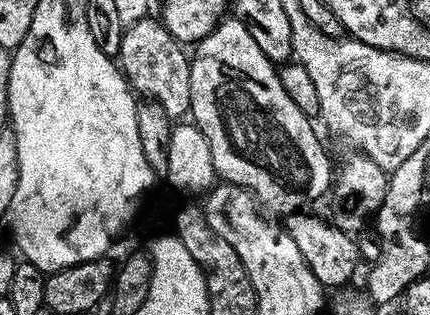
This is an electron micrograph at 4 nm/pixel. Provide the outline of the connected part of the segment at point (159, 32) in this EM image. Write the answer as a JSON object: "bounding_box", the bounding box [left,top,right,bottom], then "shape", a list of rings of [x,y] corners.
{"bounding_box":[116,18,191,118],"shape":[[[144,18],[124,29],[122,45],[119,46],[116,59],[134,93],[159,102],[159,106],[163,106],[163,110],[169,117],[177,118],[189,112],[191,102],[190,57],[181,43],[166,30],[160,19],[151,19]]]}

